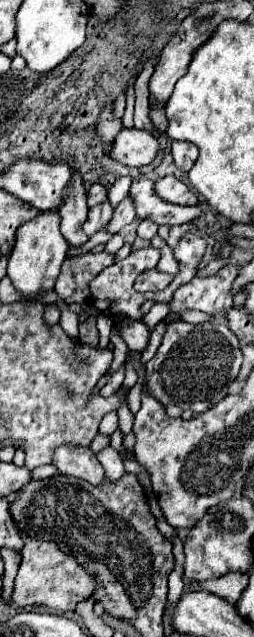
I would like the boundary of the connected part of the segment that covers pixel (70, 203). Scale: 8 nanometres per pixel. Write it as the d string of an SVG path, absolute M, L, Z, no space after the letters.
M73 170L73 178L67 184L67 190L63 194L63 202L59 206L61 216L61 232L67 238L71 246L81 246L87 242L87 236L81 230L81 224L87 218L87 194L83 186L83 178L79 178L79 170Z

